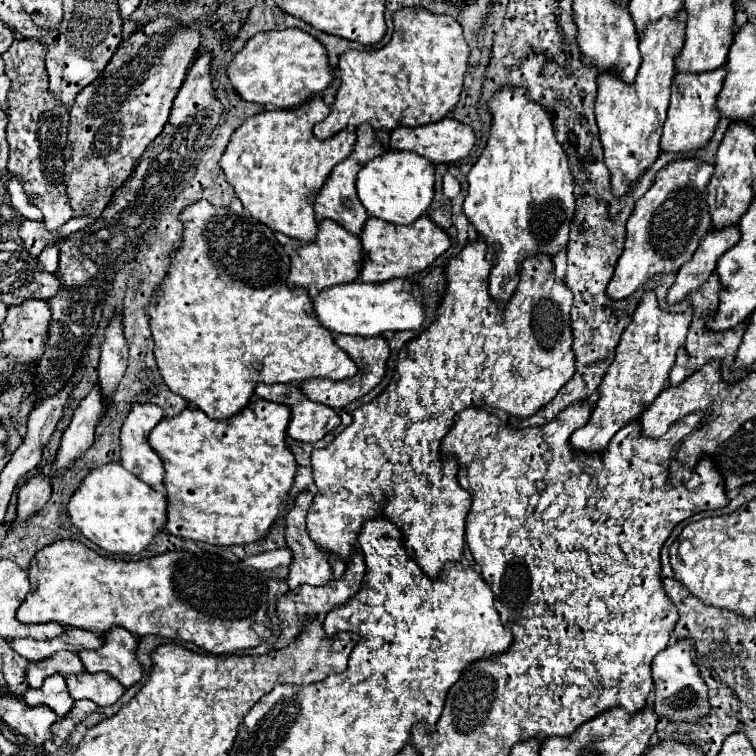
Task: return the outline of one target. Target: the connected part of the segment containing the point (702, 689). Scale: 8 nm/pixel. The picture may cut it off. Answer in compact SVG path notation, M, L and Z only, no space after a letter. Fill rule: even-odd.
M677 640L667 646L655 660L653 660L653 682L655 682L655 710L661 718L667 720L685 720L697 722L709 712L707 700L707 684L699 676L699 668L695 664L697 652L691 640Z

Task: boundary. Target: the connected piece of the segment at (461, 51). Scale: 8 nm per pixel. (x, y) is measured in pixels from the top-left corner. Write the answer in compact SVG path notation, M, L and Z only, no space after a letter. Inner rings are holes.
M401 8L393 14L393 32L391 42L380 49L347 50L339 56L337 72L341 86L337 90L335 102L331 106L329 116L315 126L315 136L319 140L331 138L341 130L355 130L359 124L367 122L373 128L393 130L397 126L423 126L429 122L437 122L445 118L455 104L459 102L459 94L463 90L463 76L467 70L469 46L463 38L463 28L457 20L443 14L431 14L423 8Z

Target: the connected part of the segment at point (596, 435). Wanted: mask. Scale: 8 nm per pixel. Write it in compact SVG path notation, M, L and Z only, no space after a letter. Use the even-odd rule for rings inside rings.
M647 290L633 312L631 324L625 328L615 360L603 376L599 386L599 400L589 416L589 422L575 430L571 436L571 446L583 452L601 452L609 440L615 436L631 420L637 420L645 408L659 396L659 392L669 384L669 372L675 364L677 348L685 342L685 334L689 330L689 316L693 316L691 308L681 314L671 314L659 308L657 296L653 290Z

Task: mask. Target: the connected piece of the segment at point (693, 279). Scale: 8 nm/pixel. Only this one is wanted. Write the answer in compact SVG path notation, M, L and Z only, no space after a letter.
M709 228L709 232L701 238L701 244L693 258L679 268L677 280L667 292L667 302L669 304L679 302L691 290L705 284L705 280L713 274L717 260L723 256L725 250L739 242L739 236L741 236L739 228L725 228L725 232L713 232Z

